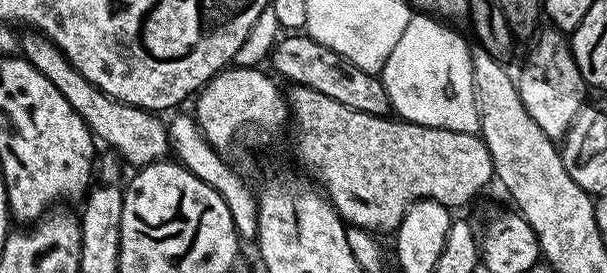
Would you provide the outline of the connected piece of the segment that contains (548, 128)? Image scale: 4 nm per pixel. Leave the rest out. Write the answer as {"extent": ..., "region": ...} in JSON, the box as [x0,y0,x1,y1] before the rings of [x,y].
{"extent":[517,28,587,141],"region":[[[554,28],[542,29],[532,41],[525,66],[517,74],[521,100],[537,126],[547,137],[558,141],[567,135],[577,114],[585,106],[587,85],[577,69],[568,37]]]}

